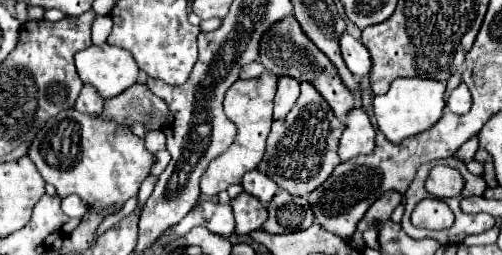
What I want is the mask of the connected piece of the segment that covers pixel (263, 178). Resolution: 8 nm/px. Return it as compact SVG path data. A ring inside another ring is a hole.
M249 171L247 175L243 175L241 185L245 187L245 191L249 195L257 197L263 205L267 205L273 199L273 195L277 193L277 185L267 175L263 175L259 171Z

